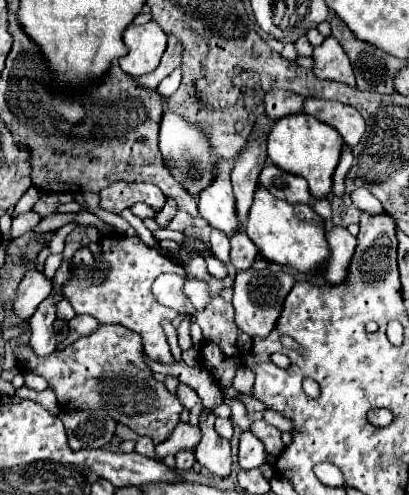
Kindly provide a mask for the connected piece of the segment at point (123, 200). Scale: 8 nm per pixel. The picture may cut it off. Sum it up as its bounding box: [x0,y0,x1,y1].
[101,181,165,213]

